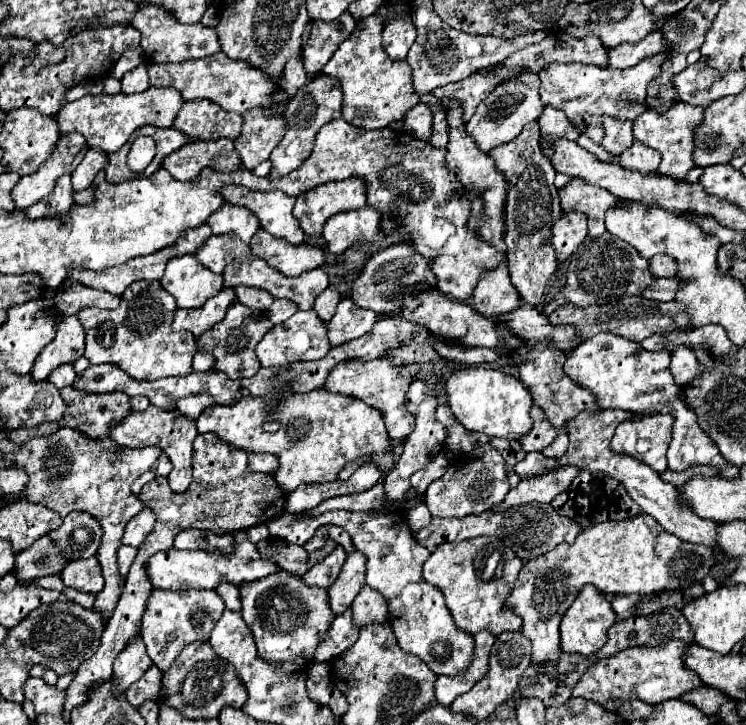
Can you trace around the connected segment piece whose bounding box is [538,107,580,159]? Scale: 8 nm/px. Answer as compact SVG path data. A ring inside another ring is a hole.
M546 107L538 119L540 123L540 151L544 157L552 159L554 155L554 143L558 139L568 139L568 141L578 141L580 133L578 129L562 115L562 111L554 107Z

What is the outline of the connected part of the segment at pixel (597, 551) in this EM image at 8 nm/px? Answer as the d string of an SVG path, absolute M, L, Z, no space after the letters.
M638 515L638 517L632 517L632 519L624 519L624 521L606 521L606 523L598 523L598 525L594 525L594 527L590 527L590 529L586 529L586 531L582 531L580 535L578 535L578 541L576 543L572 543L572 545L566 545L566 543L562 543L562 545L558 545L554 551L548 551L546 555L542 555L542 557L538 557L538 559L532 559L532 561L528 561L524 567L522 567L522 571L520 571L520 575L518 575L518 581L514 583L514 589L512 589L512 593L510 593L510 597L508 597L508 605L524 619L524 623L522 623L522 635L524 637L528 637L530 639L530 643L532 643L532 665L544 665L544 663L554 663L554 661L558 661L560 659L560 655L562 655L562 647L560 647L560 633L558 633L558 621L564 617L564 613L568 611L568 607L574 603L574 599L576 599L576 595L578 595L578 591L586 585L586 583L592 583L594 587L598 587L602 593L618 593L618 595L630 595L630 593L640 593L640 595L648 595L648 593L660 593L660 591L668 591L668 589L686 589L686 587L692 587L692 583L704 583L704 579L712 573L712 567L716 565L716 551L712 549L712 547L708 547L708 545L702 545L702 543L688 543L688 541L682 541L682 539L678 539L676 535L672 535L672 533L668 533L668 531L664 531L650 515Z

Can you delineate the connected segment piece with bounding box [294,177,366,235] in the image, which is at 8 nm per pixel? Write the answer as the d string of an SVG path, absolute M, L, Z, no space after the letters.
M358 177L344 181L330 181L296 199L294 215L306 235L320 235L324 223L344 211L354 211L366 205L364 183Z

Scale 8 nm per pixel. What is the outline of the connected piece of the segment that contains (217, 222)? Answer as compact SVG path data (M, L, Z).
M226 203L226 205L222 205L222 209L214 211L208 217L208 225L212 227L214 235L234 235L234 237L242 239L244 243L250 243L254 233L260 229L258 217L250 209L230 205L230 203Z

